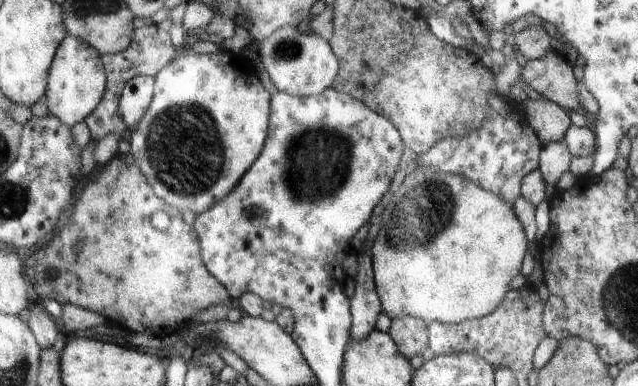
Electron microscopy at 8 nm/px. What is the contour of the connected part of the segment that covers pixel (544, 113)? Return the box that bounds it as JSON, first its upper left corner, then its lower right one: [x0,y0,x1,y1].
[522,97,572,146]

